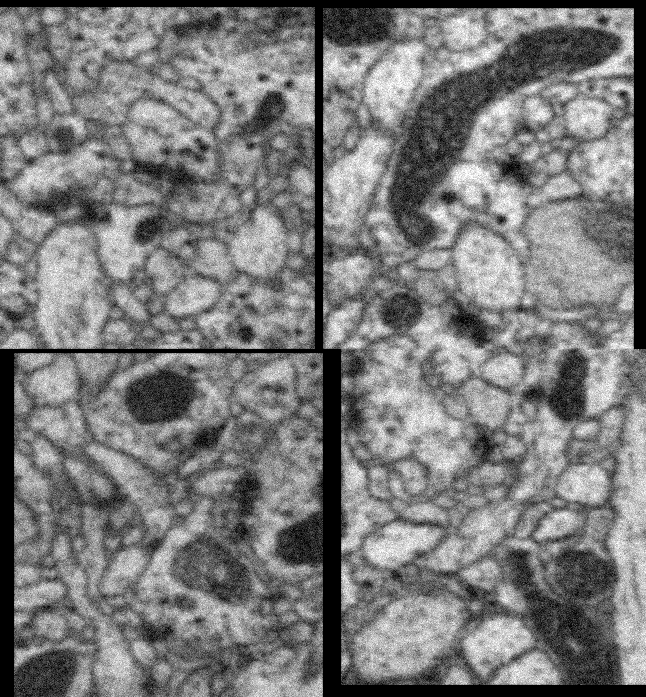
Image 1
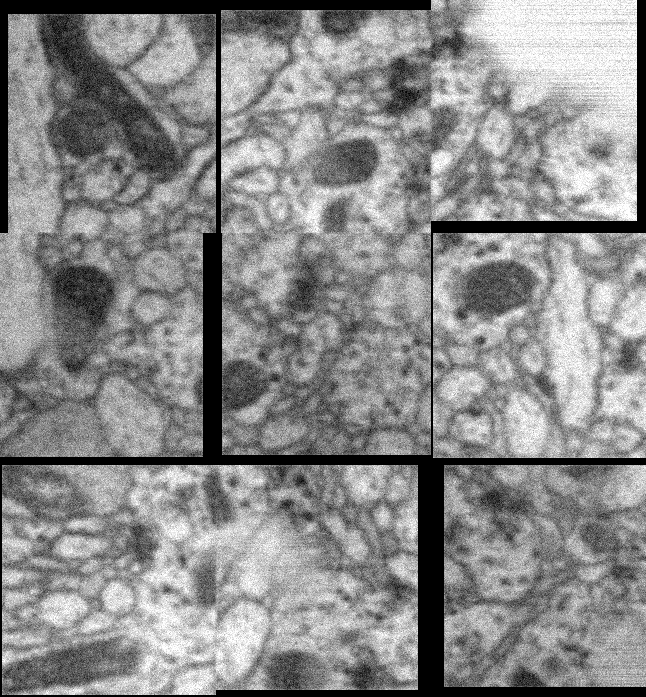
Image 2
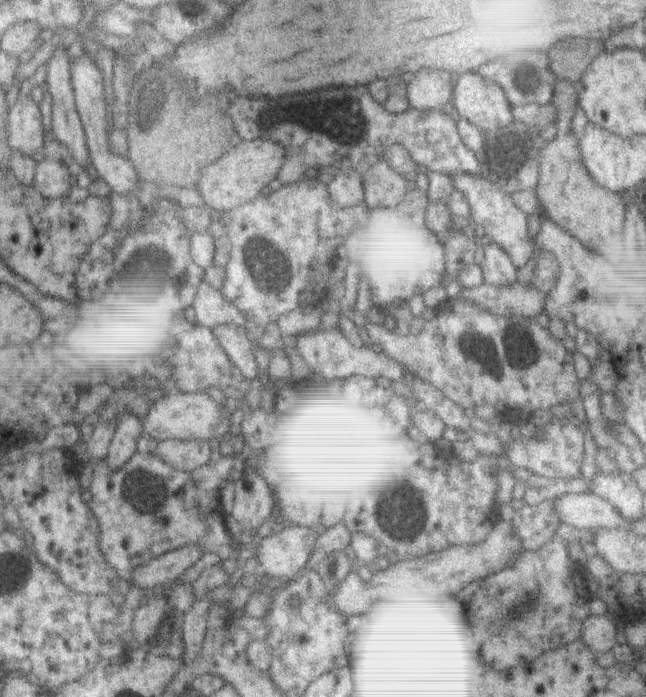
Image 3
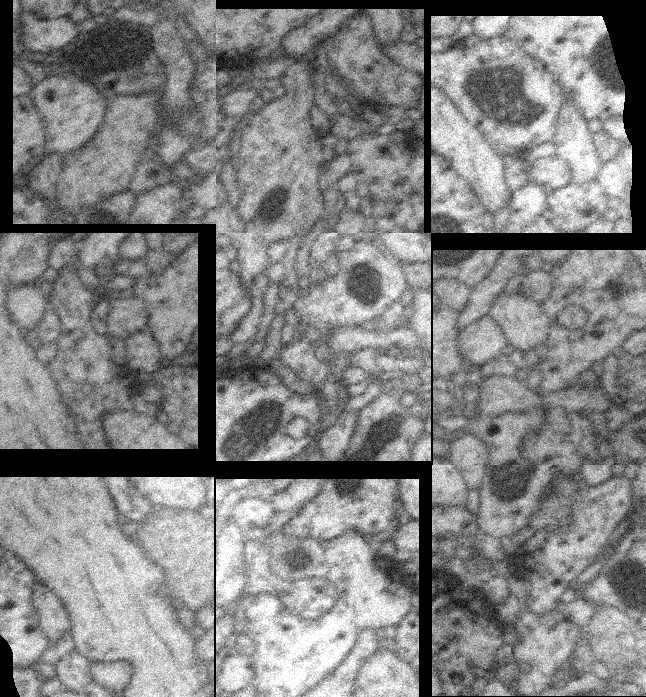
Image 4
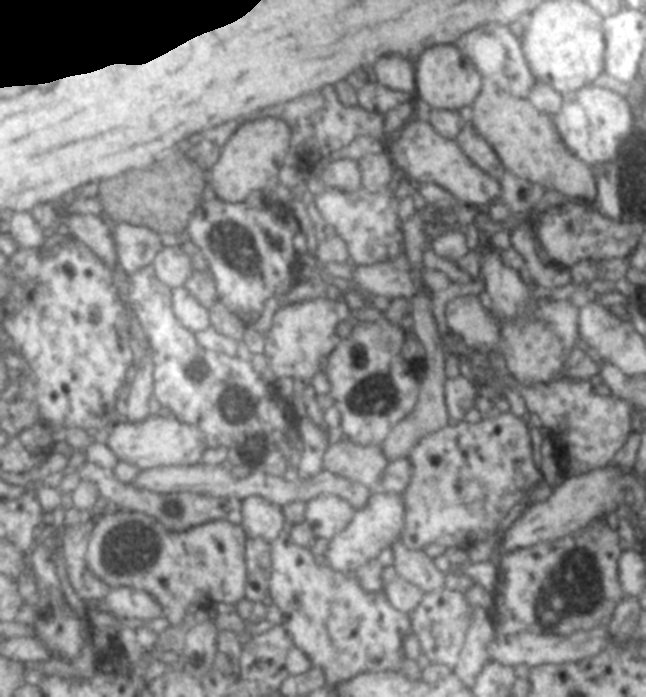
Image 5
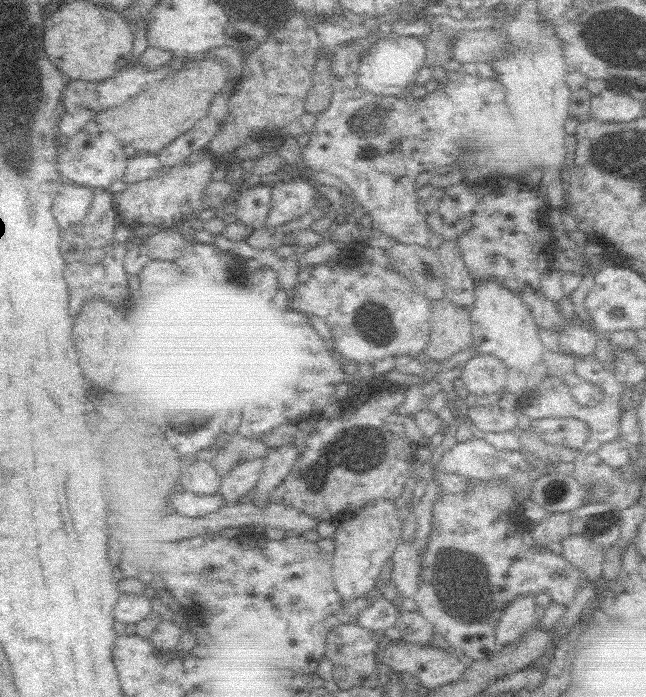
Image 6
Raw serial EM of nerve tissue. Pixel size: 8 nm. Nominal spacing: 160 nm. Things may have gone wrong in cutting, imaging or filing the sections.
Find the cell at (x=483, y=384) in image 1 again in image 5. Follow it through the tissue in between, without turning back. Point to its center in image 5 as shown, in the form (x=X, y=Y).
(x=374, y=170)

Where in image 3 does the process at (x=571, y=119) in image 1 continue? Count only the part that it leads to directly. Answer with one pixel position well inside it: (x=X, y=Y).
(x=26, y=134)

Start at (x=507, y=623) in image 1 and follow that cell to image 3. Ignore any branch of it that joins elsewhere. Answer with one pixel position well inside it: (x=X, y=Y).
(x=617, y=164)

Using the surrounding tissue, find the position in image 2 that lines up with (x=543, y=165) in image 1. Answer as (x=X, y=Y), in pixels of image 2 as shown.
(x=101, y=548)

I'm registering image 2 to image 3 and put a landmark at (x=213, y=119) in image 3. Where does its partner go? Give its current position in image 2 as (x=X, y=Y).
(x=69, y=422)

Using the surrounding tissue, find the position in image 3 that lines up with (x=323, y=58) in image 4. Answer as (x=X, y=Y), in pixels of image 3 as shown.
(x=606, y=444)

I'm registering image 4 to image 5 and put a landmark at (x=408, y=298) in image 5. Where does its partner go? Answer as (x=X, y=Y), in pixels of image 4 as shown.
(x=259, y=268)

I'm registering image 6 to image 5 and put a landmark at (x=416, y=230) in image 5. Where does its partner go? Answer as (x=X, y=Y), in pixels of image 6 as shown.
(x=234, y=227)

